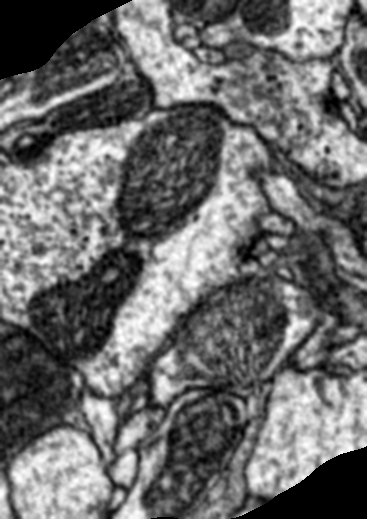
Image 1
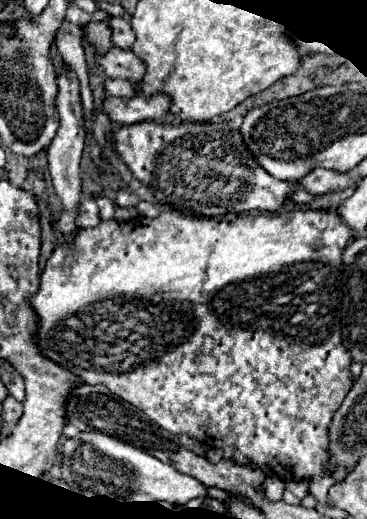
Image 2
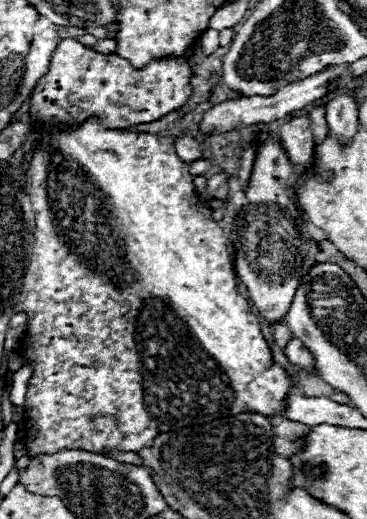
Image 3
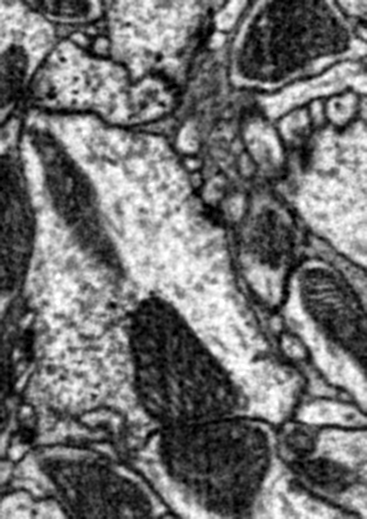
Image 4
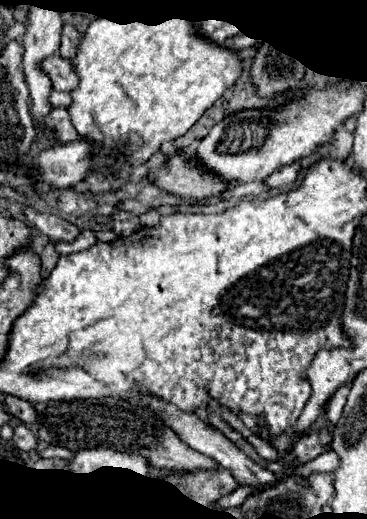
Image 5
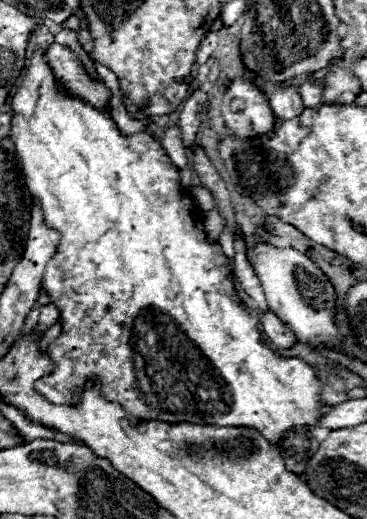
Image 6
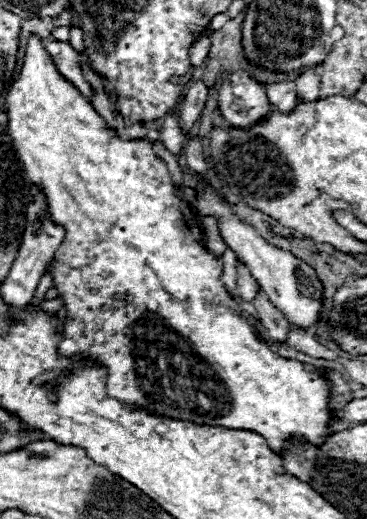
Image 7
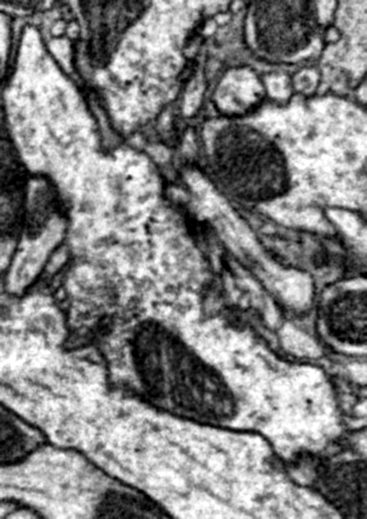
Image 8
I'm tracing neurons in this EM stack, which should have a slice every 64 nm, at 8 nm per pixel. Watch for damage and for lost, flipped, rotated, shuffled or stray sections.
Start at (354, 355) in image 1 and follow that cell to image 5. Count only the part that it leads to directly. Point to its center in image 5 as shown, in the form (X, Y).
(63, 79)

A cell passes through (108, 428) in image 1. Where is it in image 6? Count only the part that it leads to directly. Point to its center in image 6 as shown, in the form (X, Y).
(353, 412)

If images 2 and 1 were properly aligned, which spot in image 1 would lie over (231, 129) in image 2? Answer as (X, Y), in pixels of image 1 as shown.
(247, 382)

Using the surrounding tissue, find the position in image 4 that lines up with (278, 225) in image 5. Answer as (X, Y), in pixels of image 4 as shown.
(236, 345)

